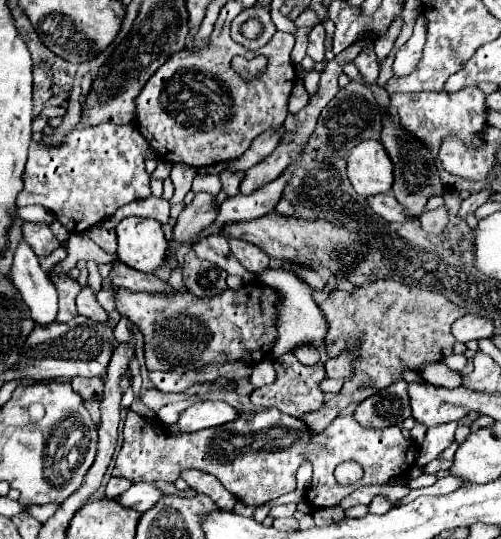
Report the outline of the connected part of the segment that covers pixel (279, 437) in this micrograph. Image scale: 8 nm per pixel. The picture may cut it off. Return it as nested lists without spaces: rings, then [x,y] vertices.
[[[129,409],[123,427],[123,447],[113,475],[131,483],[175,483],[181,471],[197,469],[215,475],[241,503],[257,507],[295,489],[295,471],[303,463],[301,451],[309,443],[309,437],[313,435],[301,419],[285,415],[279,409],[241,413],[237,421],[179,435],[171,435],[157,417],[145,419]]]

